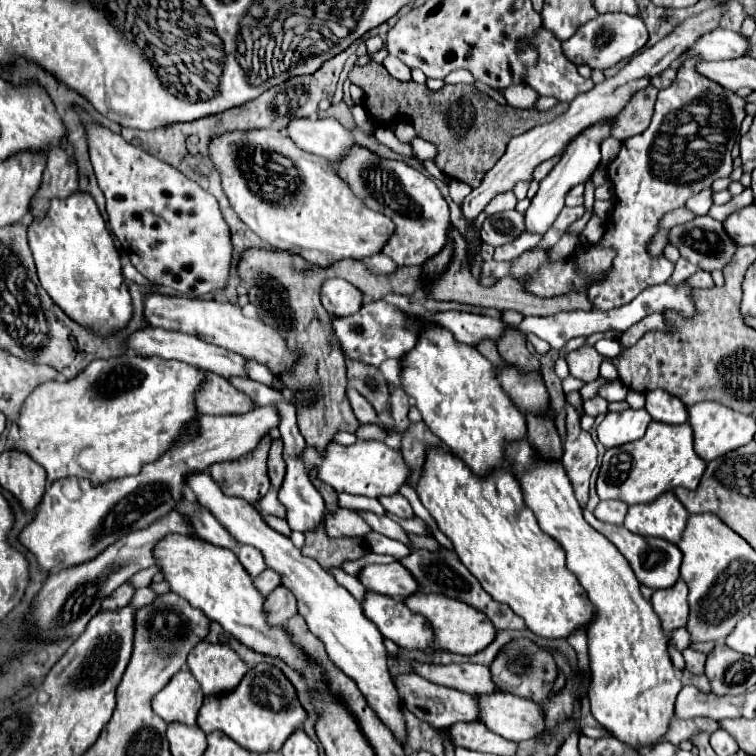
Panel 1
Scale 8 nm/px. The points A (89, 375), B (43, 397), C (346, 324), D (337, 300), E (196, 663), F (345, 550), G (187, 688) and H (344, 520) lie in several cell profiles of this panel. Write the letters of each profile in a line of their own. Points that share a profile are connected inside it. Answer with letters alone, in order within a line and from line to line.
A B
C
D
E
F
G
H

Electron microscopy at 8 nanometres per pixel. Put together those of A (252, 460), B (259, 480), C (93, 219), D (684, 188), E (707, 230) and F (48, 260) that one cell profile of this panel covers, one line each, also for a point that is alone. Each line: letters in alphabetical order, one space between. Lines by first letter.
A B
C F
D
E

